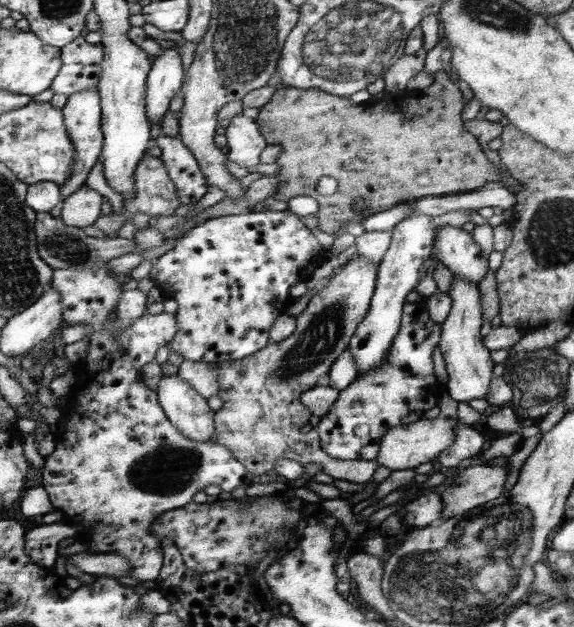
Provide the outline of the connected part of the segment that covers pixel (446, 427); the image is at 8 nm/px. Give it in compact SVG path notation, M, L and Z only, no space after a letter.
M444 393L437 404L440 413L437 418L415 421L414 424L398 426L390 429L378 444L378 465L384 465L391 471L412 469L421 463L428 463L438 459L444 453L444 449L452 447L455 440L455 425L460 421L457 419L458 402L450 395Z

